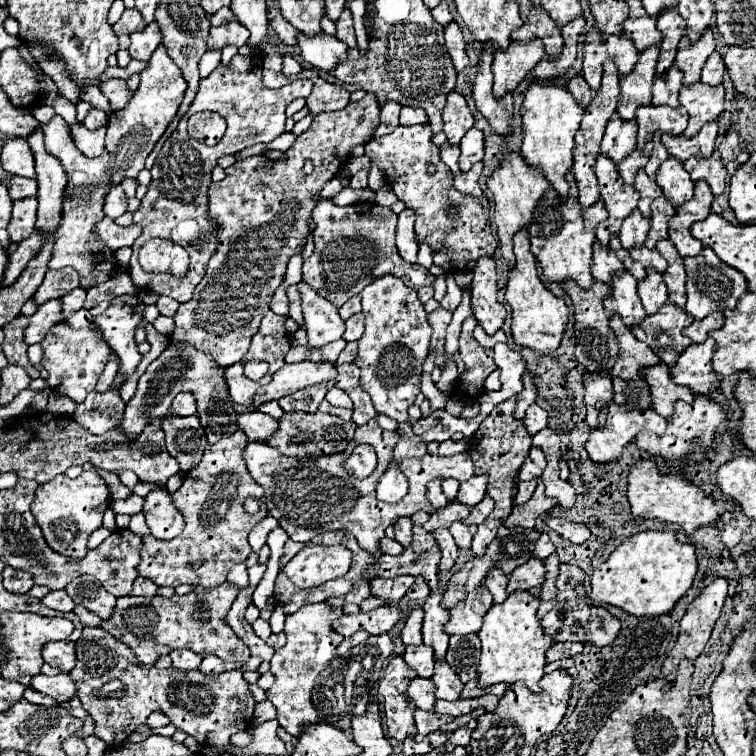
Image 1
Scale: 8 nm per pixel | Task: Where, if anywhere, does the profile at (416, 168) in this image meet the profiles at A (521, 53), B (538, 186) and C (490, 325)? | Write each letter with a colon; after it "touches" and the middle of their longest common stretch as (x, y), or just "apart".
A: apart
B: touches (494, 234)
C: touches (481, 257)

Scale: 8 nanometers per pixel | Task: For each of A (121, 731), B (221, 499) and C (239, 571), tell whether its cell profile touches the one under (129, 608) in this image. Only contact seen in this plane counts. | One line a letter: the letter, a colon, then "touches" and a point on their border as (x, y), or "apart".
A: touches (127, 646)
B: touches (211, 587)
C: touches (233, 584)

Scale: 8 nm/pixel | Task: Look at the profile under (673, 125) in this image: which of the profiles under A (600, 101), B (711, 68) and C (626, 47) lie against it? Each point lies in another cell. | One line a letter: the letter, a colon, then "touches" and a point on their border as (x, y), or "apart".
A: apart
B: apart
C: apart

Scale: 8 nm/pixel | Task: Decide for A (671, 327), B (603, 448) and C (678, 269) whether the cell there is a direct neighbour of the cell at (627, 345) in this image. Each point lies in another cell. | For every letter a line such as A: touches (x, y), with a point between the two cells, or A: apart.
A: touches (645, 343)
B: touches (629, 407)
C: apart

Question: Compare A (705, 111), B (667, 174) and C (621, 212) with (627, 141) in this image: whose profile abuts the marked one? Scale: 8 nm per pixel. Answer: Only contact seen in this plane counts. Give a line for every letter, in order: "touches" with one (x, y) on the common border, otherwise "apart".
A: apart
B: apart
C: touches (609, 157)

